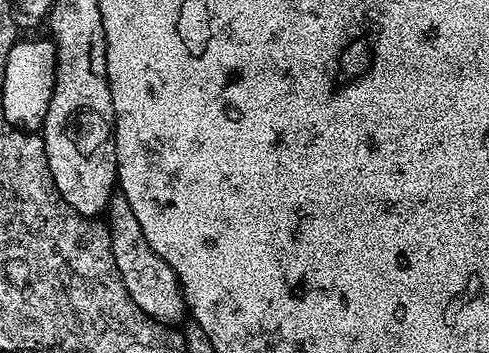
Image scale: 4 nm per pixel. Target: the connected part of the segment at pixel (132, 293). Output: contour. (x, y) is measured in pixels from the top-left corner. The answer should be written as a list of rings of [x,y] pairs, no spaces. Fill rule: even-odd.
[[[122,196],[112,197],[105,218],[111,231],[113,260],[117,264],[117,272],[121,272],[121,280],[133,304],[137,304],[137,308],[141,308],[141,312],[148,314],[155,322],[168,328],[178,327],[178,322],[189,314],[187,302],[183,298],[183,287],[173,268],[169,268],[169,264],[165,264],[165,260],[161,260],[161,256],[149,248],[149,240],[145,240],[145,232],[141,232],[141,223],[137,221],[137,216],[133,216],[129,200]]]

